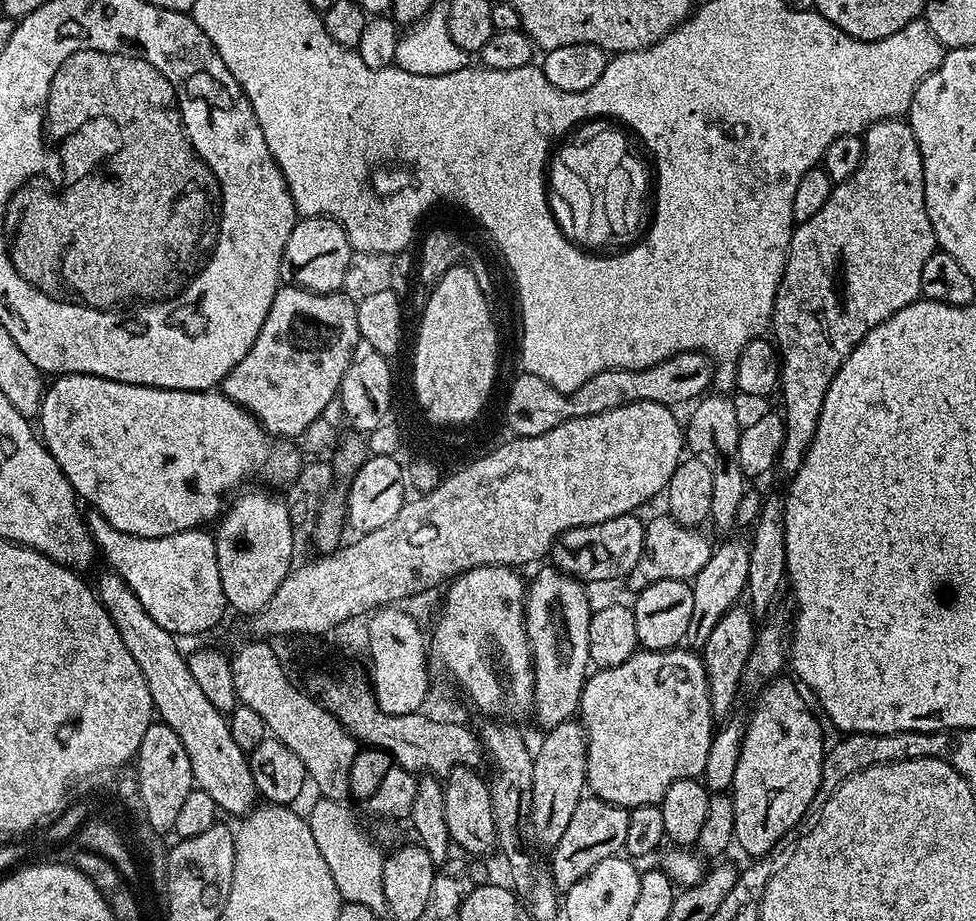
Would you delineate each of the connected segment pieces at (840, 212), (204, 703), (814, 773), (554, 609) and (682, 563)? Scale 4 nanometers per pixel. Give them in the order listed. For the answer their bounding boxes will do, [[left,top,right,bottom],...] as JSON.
[[770,119,938,478],[94,570,258,818],[730,677,826,858],[524,566,594,730],[626,514,713,593]]

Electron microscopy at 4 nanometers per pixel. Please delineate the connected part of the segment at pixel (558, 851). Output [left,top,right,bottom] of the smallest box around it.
[550,794,630,890]

